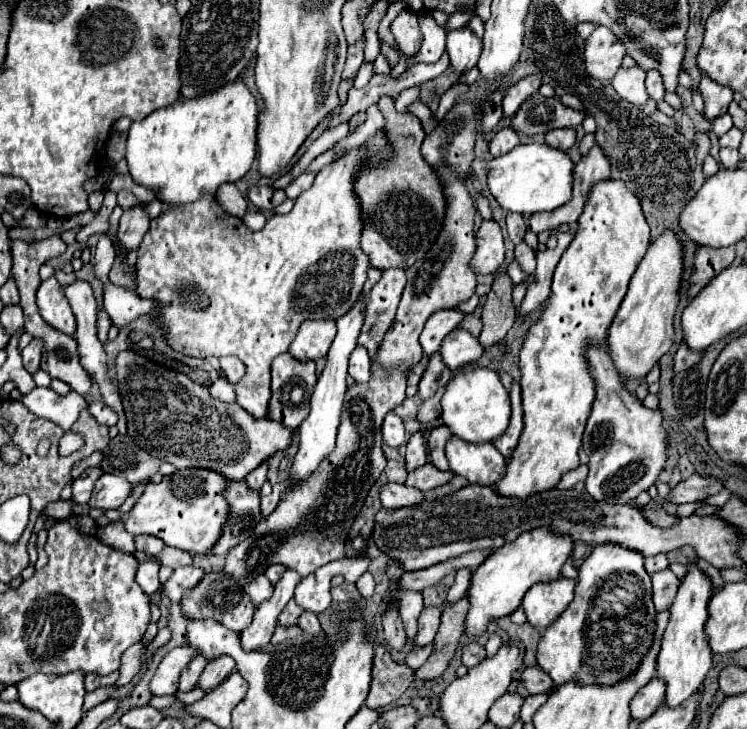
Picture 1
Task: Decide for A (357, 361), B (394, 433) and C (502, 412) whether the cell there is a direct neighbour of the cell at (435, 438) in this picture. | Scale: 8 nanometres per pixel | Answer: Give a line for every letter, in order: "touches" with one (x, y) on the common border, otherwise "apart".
A: apart
B: apart
C: touches (447, 427)

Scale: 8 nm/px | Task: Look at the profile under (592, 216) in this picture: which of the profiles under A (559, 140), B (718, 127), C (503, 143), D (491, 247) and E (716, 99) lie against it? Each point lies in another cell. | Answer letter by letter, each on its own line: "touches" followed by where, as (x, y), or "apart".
A: apart
B: apart
C: apart
D: apart
E: apart

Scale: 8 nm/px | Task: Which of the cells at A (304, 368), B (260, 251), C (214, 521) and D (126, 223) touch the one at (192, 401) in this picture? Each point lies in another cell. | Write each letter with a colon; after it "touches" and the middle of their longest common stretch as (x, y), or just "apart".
A: touches (281, 423)
B: touches (249, 411)
C: touches (206, 469)
D: apart

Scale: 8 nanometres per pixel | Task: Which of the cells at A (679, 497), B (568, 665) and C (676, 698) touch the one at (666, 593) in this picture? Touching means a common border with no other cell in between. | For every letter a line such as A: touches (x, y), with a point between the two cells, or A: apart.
A: apart
B: touches (652, 593)
C: touches (675, 594)

